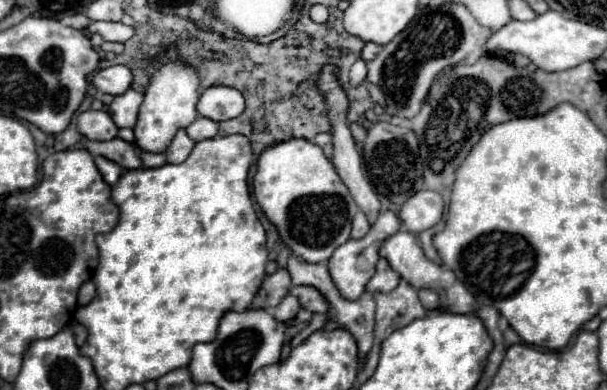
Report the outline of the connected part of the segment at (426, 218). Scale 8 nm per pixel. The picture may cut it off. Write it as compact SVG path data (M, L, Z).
M421 190L401 206L399 218L409 232L419 234L427 228L433 228L443 218L443 208L445 204L439 192Z

